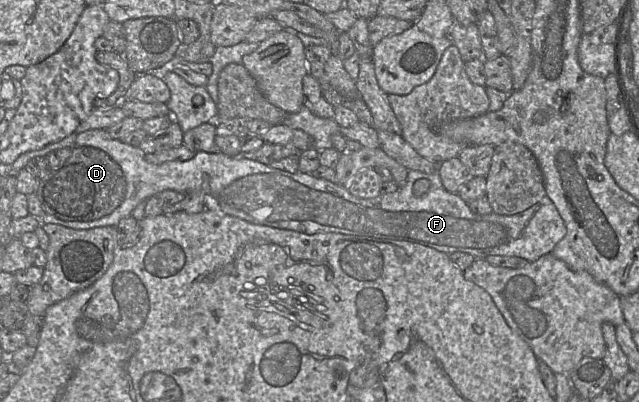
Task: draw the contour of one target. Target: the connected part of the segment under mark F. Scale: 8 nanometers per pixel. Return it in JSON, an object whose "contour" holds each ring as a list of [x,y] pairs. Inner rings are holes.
{"contour":[[[92,129],[79,133],[76,146],[93,146],[107,152],[122,168],[127,181],[127,195],[123,203],[110,215],[98,220],[80,222],[65,221],[55,216],[45,214],[41,224],[58,224],[77,230],[87,230],[102,226],[114,226],[121,219],[132,214],[134,209],[150,197],[163,191],[176,191],[187,194],[200,194],[203,197],[205,210],[217,214],[238,217],[246,222],[269,226],[277,229],[292,230],[308,235],[316,233],[340,233],[354,236],[369,236],[371,238],[392,238],[424,245],[450,255],[454,252],[464,252],[475,259],[485,259],[491,255],[516,256],[528,262],[534,262],[541,256],[551,253],[555,245],[566,235],[566,226],[556,206],[547,195],[529,209],[514,215],[499,215],[490,213],[480,215],[473,213],[458,193],[448,192],[441,181],[438,171],[427,174],[409,170],[406,182],[393,193],[380,194],[375,198],[359,198],[352,195],[345,186],[331,181],[316,178],[302,172],[290,173],[273,168],[257,161],[238,156],[231,157],[221,152],[197,152],[188,161],[169,161],[162,164],[152,164],[146,160],[146,154],[139,148],[113,139],[105,129]],[[419,179],[430,181],[430,189],[423,196],[415,196],[414,184]]]}

